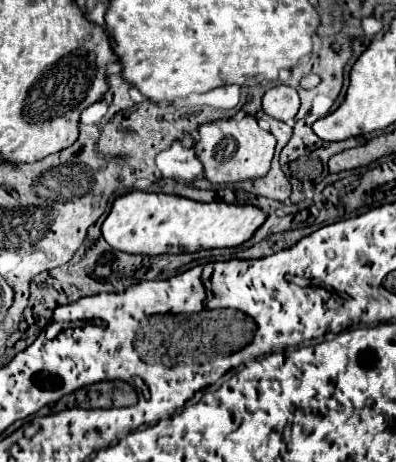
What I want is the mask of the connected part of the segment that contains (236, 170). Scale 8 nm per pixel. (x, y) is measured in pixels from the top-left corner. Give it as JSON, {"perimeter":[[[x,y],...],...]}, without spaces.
{"perimeter":[[[250,115],[232,117],[224,121],[204,123],[198,127],[200,139],[194,145],[196,157],[202,161],[204,177],[210,183],[236,183],[262,177],[270,171],[270,161],[274,155],[276,139],[258,127],[258,121]]]}

